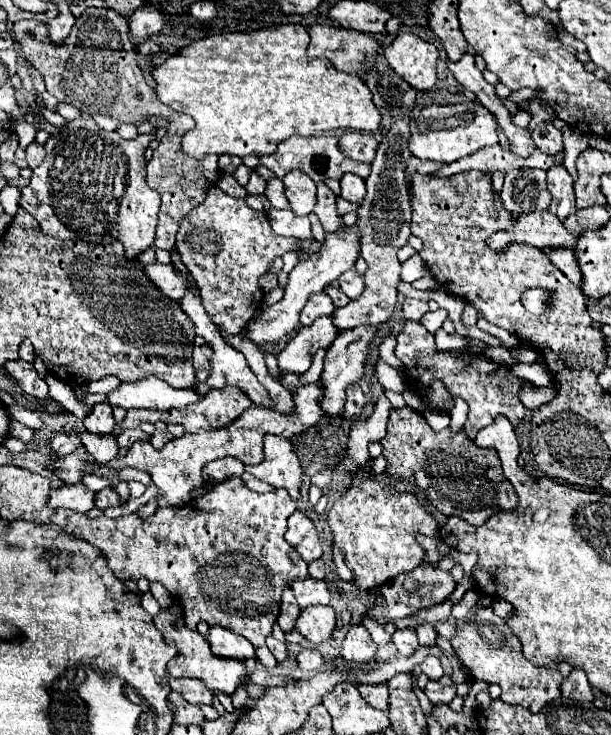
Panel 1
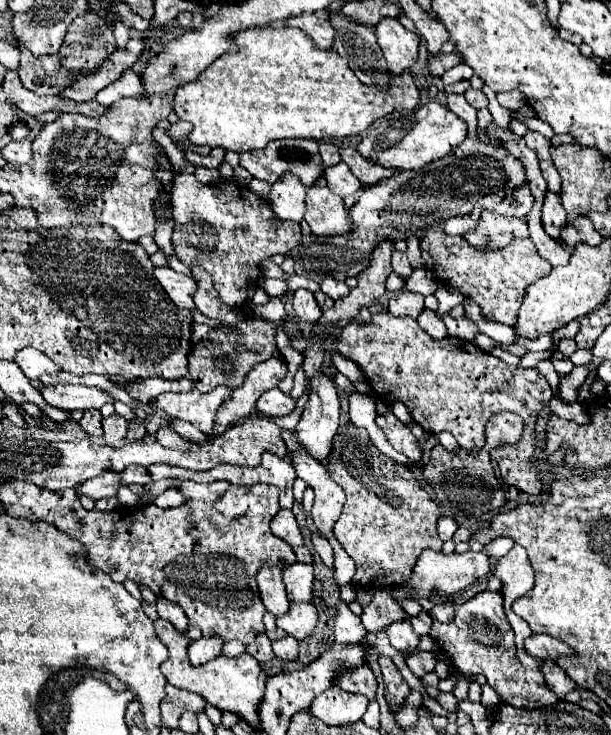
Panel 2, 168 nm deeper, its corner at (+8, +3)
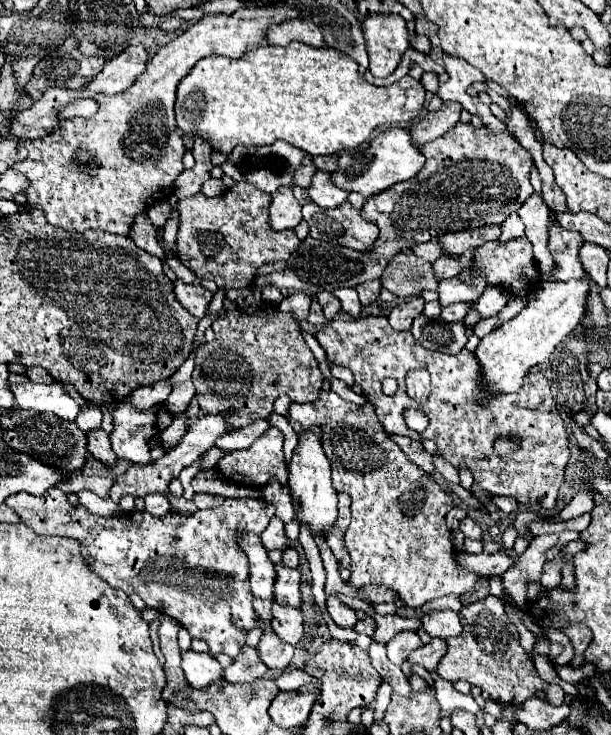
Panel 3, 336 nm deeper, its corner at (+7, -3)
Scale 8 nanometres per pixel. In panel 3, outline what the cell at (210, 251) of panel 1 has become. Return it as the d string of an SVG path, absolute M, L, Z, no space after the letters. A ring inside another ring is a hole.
M238 182L216 198L206 198L204 194L182 198L178 202L180 226L176 236L180 262L190 268L198 280L214 280L226 290L246 288L254 282L254 272L262 264L288 260L300 244L294 230L270 230L268 208L270 194L248 182Z

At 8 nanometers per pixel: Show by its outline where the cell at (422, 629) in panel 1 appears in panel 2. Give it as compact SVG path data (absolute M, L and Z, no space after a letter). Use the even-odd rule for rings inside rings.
M419 614L419 616L415 616L415 618L409 618L409 622L411 622L411 626L413 626L413 630L419 634L419 636L427 636L429 634L429 628L431 628L431 622L433 622L433 618L429 616L429 614Z

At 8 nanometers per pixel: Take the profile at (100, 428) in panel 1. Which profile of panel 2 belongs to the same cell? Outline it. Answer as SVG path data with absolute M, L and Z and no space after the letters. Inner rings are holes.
M91 408L89 412L83 414L83 418L79 420L79 424L81 424L81 428L83 428L85 432L89 432L89 434L93 434L93 436L101 436L101 420L103 420L101 412L95 410L95 408Z

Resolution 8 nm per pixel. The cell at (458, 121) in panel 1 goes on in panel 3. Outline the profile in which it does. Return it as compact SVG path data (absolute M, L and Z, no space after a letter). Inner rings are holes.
M388 128L384 132L380 132L366 150L360 152L348 152L348 154L340 154L338 156L338 168L334 172L330 172L332 184L348 190L348 192L358 192L364 198L370 198L374 194L380 194L384 190L388 190L390 186L410 180L412 176L418 174L418 170L424 166L424 158L418 150L418 146L414 146L410 142L410 132L406 128Z

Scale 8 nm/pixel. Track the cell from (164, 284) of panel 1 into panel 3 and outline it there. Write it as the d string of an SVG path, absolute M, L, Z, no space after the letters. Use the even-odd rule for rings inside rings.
M176 280L174 282L174 294L178 298L178 302L182 306L186 306L186 310L196 316L196 318L204 318L206 316L206 310L208 310L208 304L212 300L212 292L204 290L200 286L200 282L192 282L192 284L186 284L182 280Z

